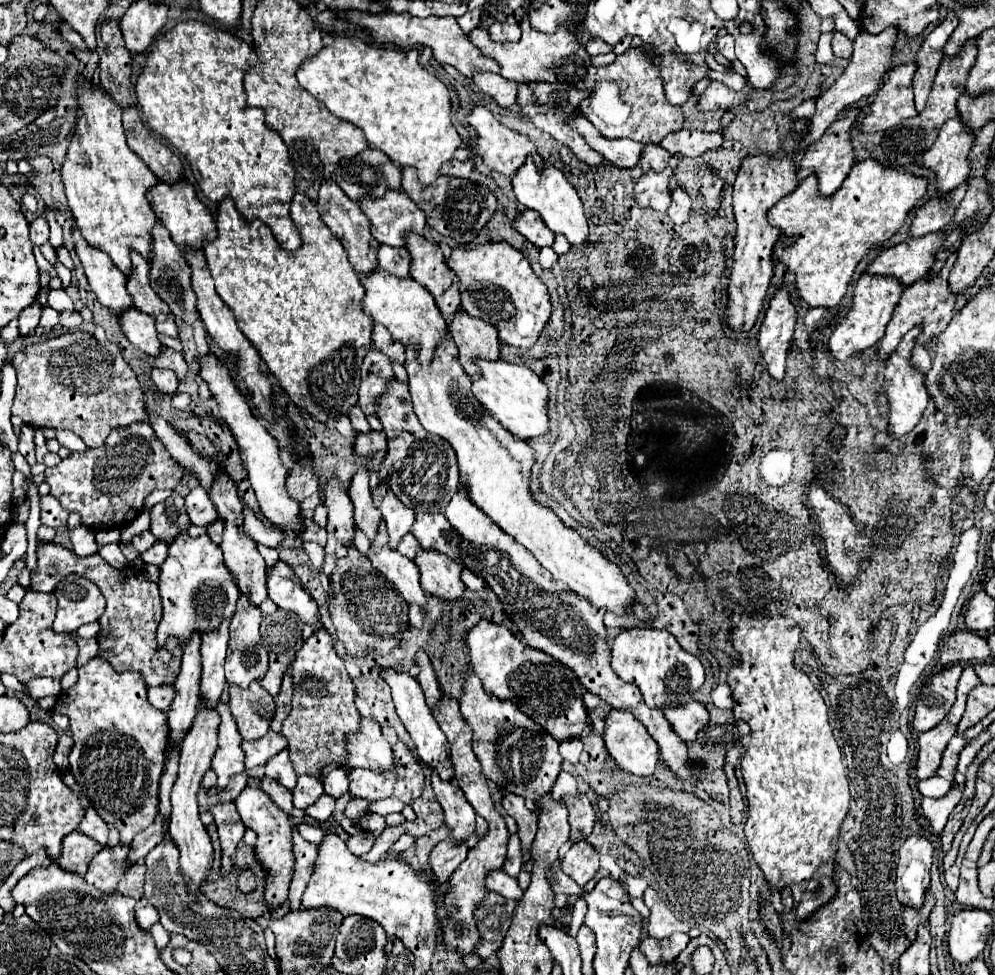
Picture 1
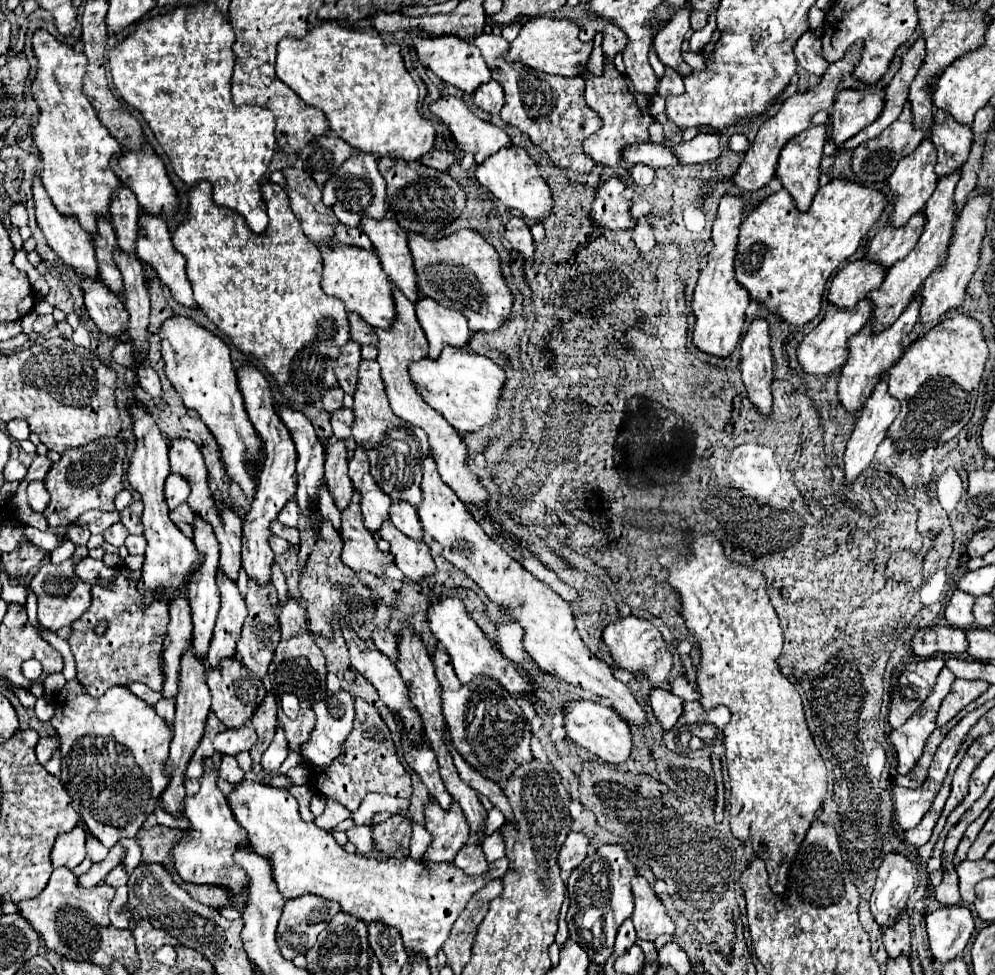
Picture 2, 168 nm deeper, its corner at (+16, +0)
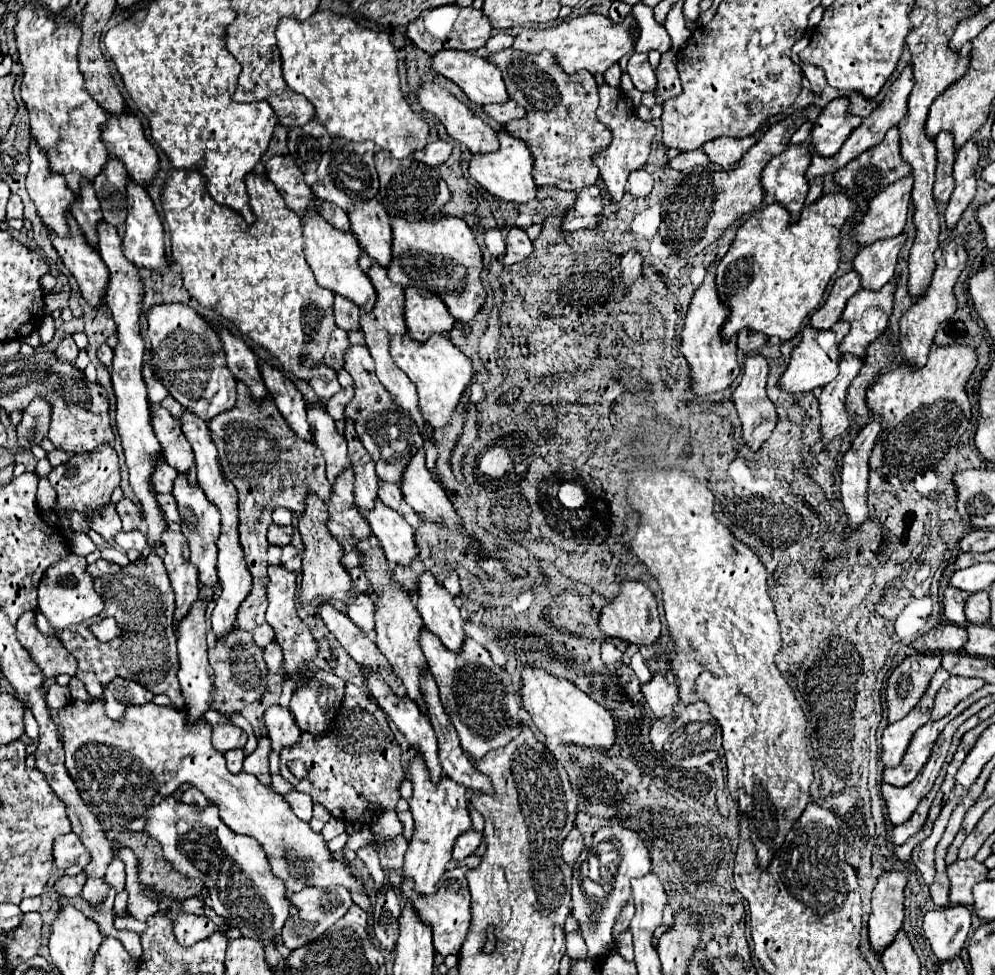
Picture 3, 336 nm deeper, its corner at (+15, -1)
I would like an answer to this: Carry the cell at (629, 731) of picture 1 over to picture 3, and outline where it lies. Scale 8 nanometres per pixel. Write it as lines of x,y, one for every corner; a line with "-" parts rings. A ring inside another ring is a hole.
537,667
521,669
521,703
531,715
539,731
549,739
559,739
561,743
573,743
583,747
611,747
615,743
615,725
607,709
593,701
587,693
577,689
571,681
549,675

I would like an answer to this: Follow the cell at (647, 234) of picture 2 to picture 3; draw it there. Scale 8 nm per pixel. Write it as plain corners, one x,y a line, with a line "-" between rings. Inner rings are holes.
629,251
621,257
621,277
623,277
623,291
629,291
629,285
633,285
641,277
641,255
635,251

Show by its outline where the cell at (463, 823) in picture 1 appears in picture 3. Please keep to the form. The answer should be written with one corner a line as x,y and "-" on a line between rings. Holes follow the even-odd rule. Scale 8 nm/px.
367,669
367,671
363,671
363,675
365,675
365,683
367,683
367,689
369,689
369,695
371,695
371,697
377,701
377,705
387,713
387,717
399,727
399,731
407,737
409,745
423,755
425,765
427,765
429,771
431,771
431,779
433,779
433,781
439,779
443,771
441,771
439,753
437,753
437,737
435,737
435,731
433,731
429,719
421,713
421,709
415,705
415,701
411,701
409,697
399,697
399,695
395,695
393,689
387,687
387,683
385,683
375,671
369,671
369,669

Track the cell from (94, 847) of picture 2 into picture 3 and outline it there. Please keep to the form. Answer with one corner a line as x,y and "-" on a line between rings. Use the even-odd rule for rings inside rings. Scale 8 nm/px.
115,859
109,867
107,867
107,883
117,891
121,893
123,887
125,887
125,865
121,859

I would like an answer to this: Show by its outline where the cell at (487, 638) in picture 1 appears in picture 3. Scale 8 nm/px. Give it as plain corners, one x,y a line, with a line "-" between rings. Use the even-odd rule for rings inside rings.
429,571
419,575
417,611
421,613
425,627
435,633
445,647
451,651
461,649
465,631
459,607
455,605
453,595
447,593

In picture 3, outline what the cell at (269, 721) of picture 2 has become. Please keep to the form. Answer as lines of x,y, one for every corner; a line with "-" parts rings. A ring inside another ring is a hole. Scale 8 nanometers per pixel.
261,735
257,749
245,759
243,763
243,771
245,773
253,773
263,785
271,787
271,775
269,775
269,761
267,755
271,751
271,743
267,739
267,735

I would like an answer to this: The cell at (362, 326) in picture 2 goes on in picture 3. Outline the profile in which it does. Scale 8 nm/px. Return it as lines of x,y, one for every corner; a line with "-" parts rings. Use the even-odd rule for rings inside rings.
335,295
333,315
335,315
335,325
337,327
343,327
345,331
359,329
359,307
353,301
349,301
341,295

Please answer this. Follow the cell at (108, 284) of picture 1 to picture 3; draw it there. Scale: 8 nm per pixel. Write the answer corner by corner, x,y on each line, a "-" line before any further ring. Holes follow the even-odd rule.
33,137
29,141
27,191
43,223
49,229
57,231
57,235
67,235
69,227
65,223
65,211
71,209
75,195
65,185
65,177
51,171
47,151
39,147

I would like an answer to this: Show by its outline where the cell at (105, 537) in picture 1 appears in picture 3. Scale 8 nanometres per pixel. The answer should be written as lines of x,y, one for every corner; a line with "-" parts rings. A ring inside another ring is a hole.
75,553
69,555
69,559
63,559
61,563
53,563
49,571
45,571
45,579
39,583
39,611
47,617
49,625
55,631
63,631
69,625
79,625
81,621
87,621
103,611
103,599
93,589
93,579
87,573
87,561
85,557
79,557

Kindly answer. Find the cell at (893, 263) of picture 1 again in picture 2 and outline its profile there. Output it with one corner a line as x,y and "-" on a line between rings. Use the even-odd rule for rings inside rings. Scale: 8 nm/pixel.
868,258
844,264
830,284
828,300
840,304
840,308
852,308
884,282
886,270
880,262

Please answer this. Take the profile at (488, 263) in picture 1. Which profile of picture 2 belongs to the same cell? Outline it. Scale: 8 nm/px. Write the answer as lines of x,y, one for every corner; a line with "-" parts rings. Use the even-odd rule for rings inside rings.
458,230
456,234
440,240
428,240
422,234
410,236
410,250
412,258
416,260
416,274
420,278
420,292
432,300
436,300
444,308
454,308
468,318
468,326
472,332
494,332
502,324
512,320
512,304
514,296
506,284
502,274
502,260
500,254
492,244
488,244
476,230

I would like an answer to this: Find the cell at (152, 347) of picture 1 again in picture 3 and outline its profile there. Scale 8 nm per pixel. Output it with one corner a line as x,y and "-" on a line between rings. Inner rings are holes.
67,211
65,217
69,225
69,235
59,237
53,231
49,231
51,243
59,253
61,261
65,263
65,267
77,279
77,285
85,301
97,307
101,305
101,299
105,295
105,283
109,279
109,271
105,271
105,263
101,263
101,255
97,255
97,249
91,247
91,243
85,239
73,215

